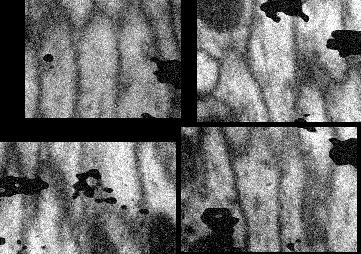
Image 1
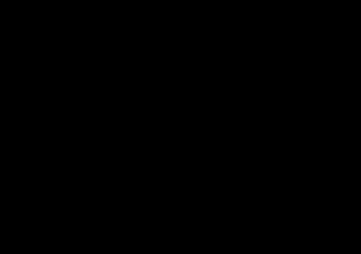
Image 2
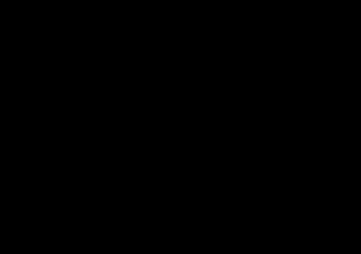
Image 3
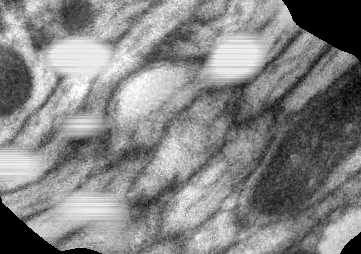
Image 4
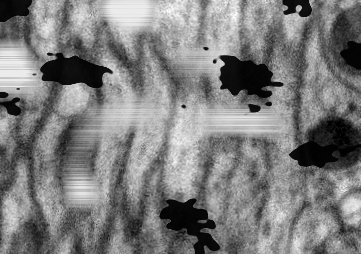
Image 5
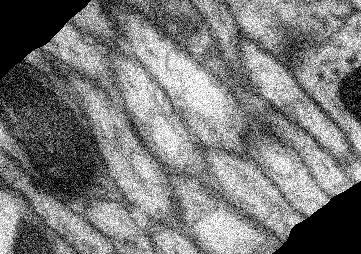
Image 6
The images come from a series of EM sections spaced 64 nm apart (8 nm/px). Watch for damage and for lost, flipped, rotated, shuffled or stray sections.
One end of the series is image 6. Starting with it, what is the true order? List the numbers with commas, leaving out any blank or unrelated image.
6, 4, 5, 1

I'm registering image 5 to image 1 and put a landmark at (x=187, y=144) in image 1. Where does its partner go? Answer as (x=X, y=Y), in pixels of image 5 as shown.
(x=346, y=19)

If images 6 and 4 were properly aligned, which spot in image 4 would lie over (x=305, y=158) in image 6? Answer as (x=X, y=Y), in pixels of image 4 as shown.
(x=65, y=145)

